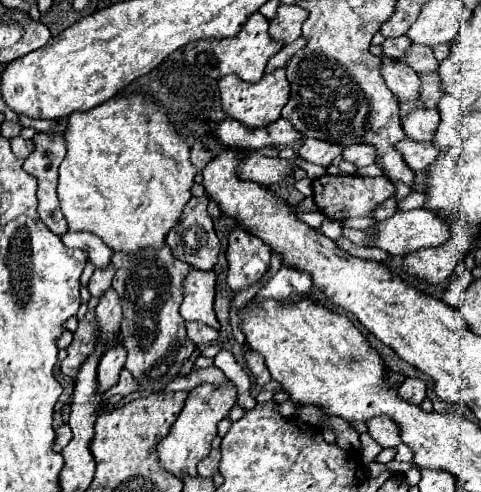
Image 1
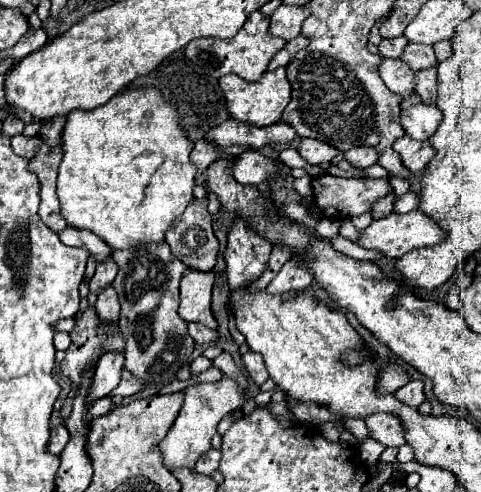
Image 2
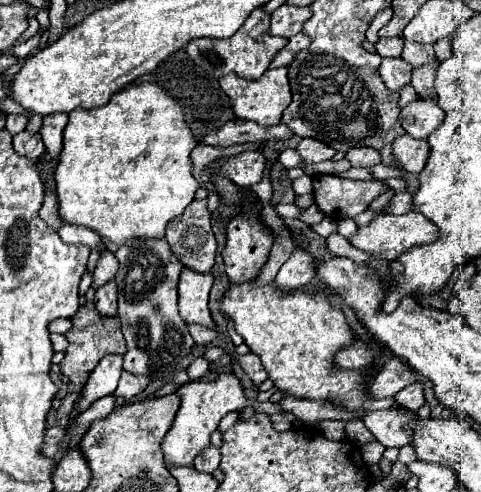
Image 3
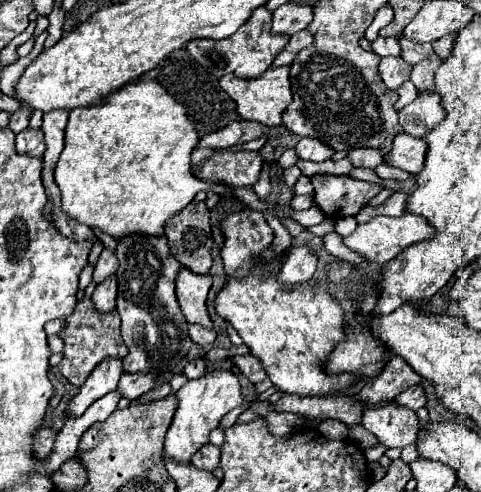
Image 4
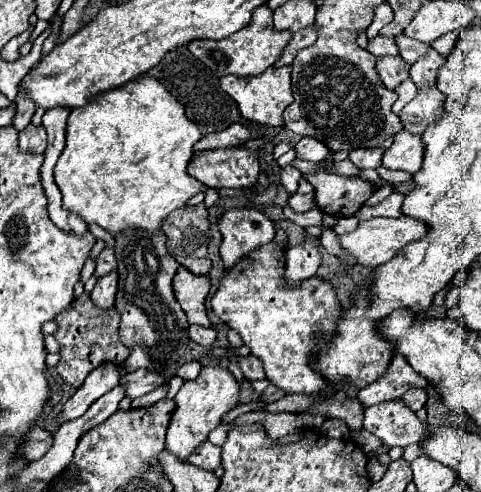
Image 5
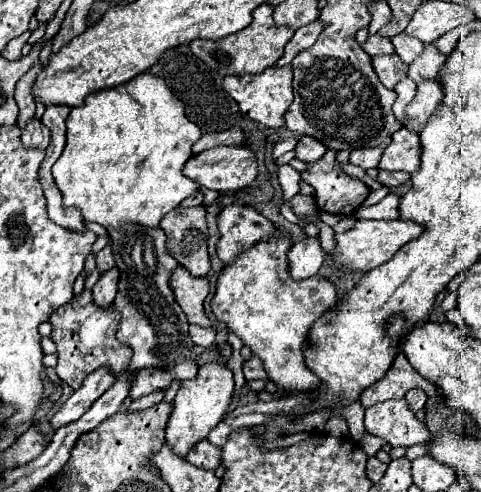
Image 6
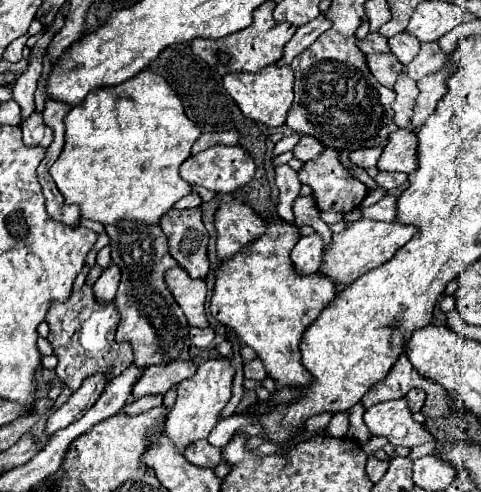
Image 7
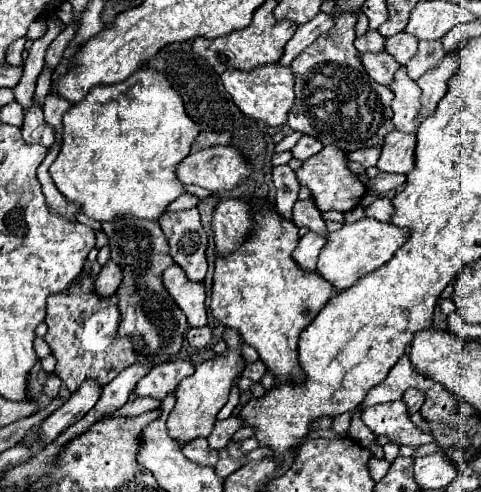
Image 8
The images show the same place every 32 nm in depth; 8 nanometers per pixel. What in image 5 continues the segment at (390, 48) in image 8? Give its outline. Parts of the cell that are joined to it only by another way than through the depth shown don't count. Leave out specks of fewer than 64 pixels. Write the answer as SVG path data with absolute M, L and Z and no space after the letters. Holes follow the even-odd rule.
M404 34L396 36L394 40L396 40L396 46L398 46L398 54L400 54L402 60L408 62L408 64L414 64L414 62L416 62L418 58L422 58L422 56L426 54L426 50L428 50L426 44L418 42L418 40L412 40L412 38L404 36Z

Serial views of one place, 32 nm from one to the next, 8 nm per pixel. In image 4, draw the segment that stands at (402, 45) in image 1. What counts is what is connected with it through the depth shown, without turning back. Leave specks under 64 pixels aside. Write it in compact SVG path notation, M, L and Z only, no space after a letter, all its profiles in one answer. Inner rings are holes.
M378 36L372 42L372 52L378 54L378 56L400 56L398 38L382 38L382 36Z

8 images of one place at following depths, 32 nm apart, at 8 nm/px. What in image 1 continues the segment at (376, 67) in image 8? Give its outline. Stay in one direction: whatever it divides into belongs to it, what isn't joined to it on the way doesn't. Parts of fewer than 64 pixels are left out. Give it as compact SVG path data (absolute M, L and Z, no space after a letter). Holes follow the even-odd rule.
M384 60L380 74L386 82L386 86L392 90L392 94L400 100L400 102L416 102L418 100L418 74L412 72L412 68L408 68L408 64L404 64L402 60Z

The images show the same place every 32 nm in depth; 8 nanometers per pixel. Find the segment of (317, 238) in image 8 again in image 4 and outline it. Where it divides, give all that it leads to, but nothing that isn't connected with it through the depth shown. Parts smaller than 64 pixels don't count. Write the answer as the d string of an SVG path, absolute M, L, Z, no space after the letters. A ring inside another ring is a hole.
M294 246L288 250L286 262L282 264L280 282L294 286L298 282L306 282L314 276L318 268L318 256L310 246Z

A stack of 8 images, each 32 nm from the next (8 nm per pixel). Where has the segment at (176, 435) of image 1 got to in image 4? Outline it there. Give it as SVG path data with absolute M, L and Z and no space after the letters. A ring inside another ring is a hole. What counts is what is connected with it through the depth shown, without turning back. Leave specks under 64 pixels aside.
M206 368L202 378L188 380L178 390L176 398L178 398L178 410L166 432L164 452L180 464L190 464L190 458L200 448L200 444L208 444L208 434L214 428L218 428L218 424L226 412L230 412L236 406L246 404L242 400L238 378L232 372L220 370L220 368Z

